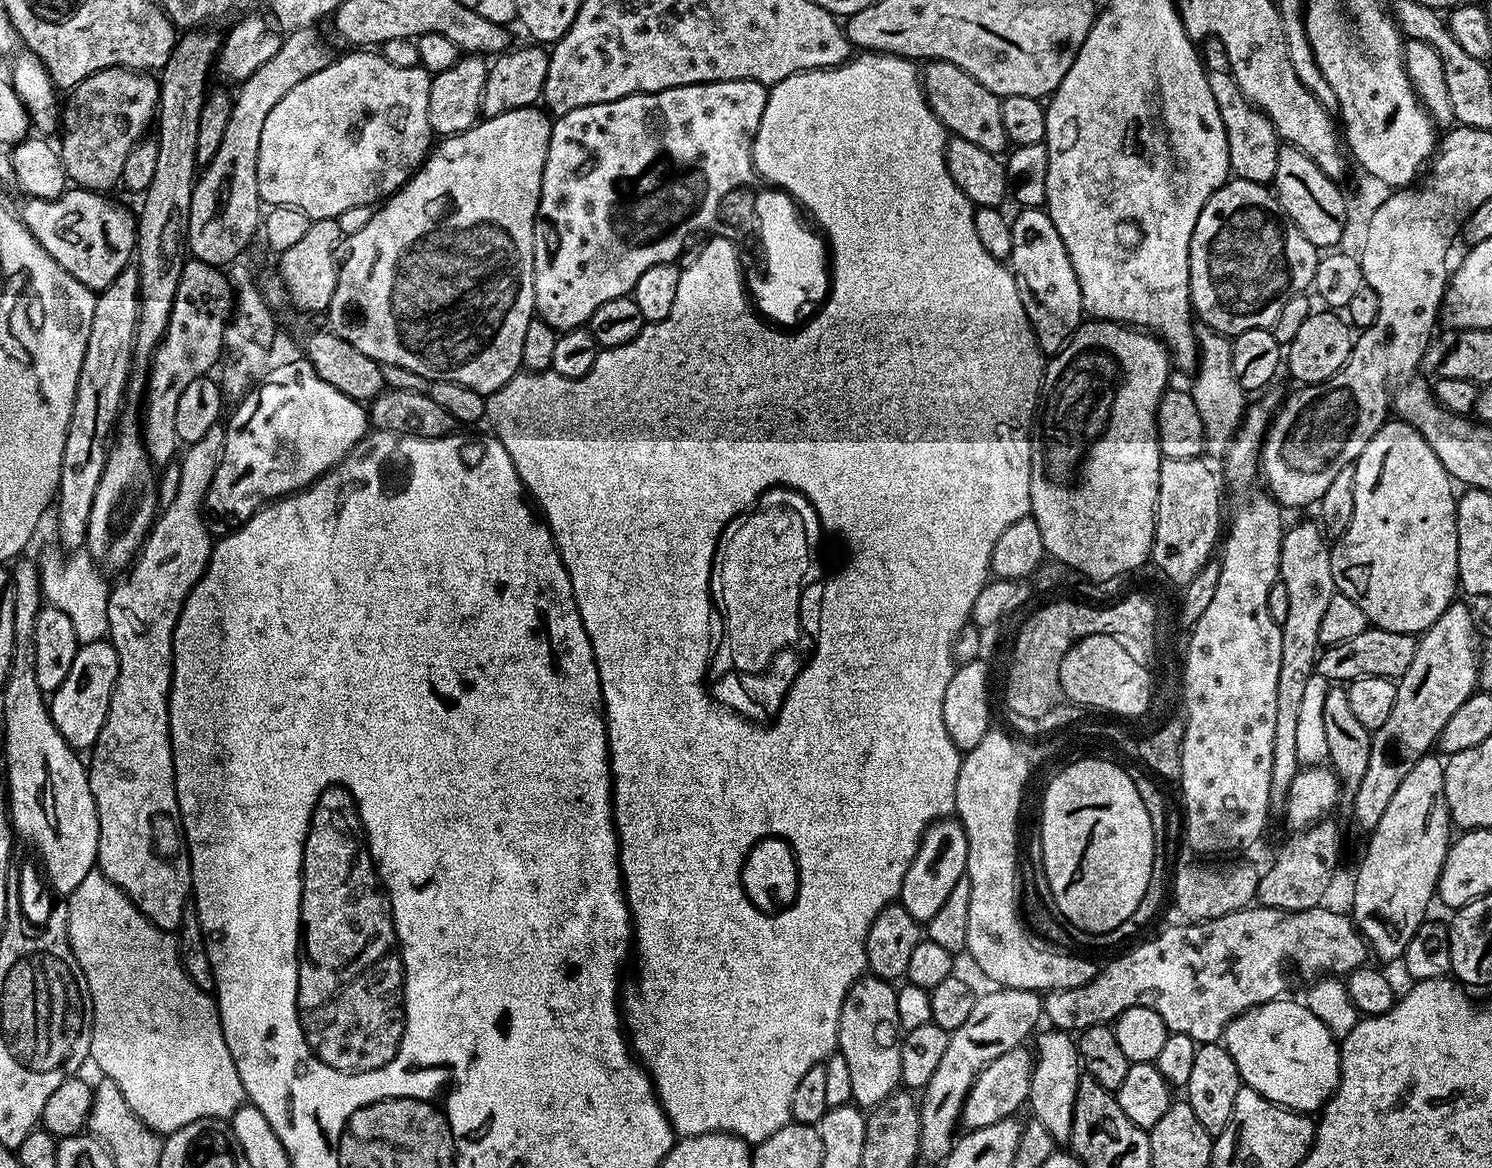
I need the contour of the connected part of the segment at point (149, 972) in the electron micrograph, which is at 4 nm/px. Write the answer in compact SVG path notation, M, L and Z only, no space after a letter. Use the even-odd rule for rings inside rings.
M99 870L86 874L86 878L78 882L74 891L67 893L66 903L68 906L68 941L74 958L78 958L78 966L82 966L82 974L86 978L92 999L92 1037L88 1054L91 1063L96 1063L97 1070L101 1072L99 1075L111 1080L114 1086L118 1086L118 1090L122 1090L122 1098L126 1098L126 1106L130 1106L130 1110L134 1110L136 1117L157 1134L177 1132L182 1130L182 1126L190 1126L190 1122L205 1119L204 1104L212 1104L211 1119L231 1118L246 1102L242 1078L238 1078L238 1066L234 1066L234 1058L230 1058L230 1050L222 1034L220 1010L216 1006L216 1001L185 974L184 963L180 961L180 945L177 937L171 931L159 928L157 924L151 924L137 910L136 903Z

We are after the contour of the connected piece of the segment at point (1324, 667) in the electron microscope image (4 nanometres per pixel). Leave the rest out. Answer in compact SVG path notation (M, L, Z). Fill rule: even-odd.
M1370 626L1362 634L1354 634L1354 638L1327 645L1317 655L1315 675L1326 678L1329 682L1347 682L1367 676L1396 680L1406 674L1406 666L1410 666L1410 661L1414 658L1416 642L1417 637L1407 632L1391 632Z

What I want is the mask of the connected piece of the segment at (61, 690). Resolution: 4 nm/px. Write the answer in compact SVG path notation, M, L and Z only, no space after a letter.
M111 639L95 640L77 647L74 663L70 666L70 674L66 674L66 682L62 682L62 686L58 686L58 690L50 696L54 726L58 726L58 734L66 738L71 748L77 750L95 748L96 739L102 734L102 726L110 710L110 698L119 669L120 655Z

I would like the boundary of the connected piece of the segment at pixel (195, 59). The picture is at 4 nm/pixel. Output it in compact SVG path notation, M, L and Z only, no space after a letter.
M188 30L177 39L170 58L166 58L166 66L159 69L160 103L158 119L154 124L154 139L158 146L158 163L154 170L154 178L150 186L142 193L144 205L140 208L140 216L136 220L136 246L138 249L138 267L140 270L140 317L136 327L137 365L147 365L153 352L164 337L166 326L170 322L170 310L174 306L174 294L178 290L180 275L186 259L185 244L188 239L188 223L190 222L190 206L192 191L198 179L198 117L202 114L202 106L209 91L208 75L213 75L214 65L222 43L219 35L208 30Z

